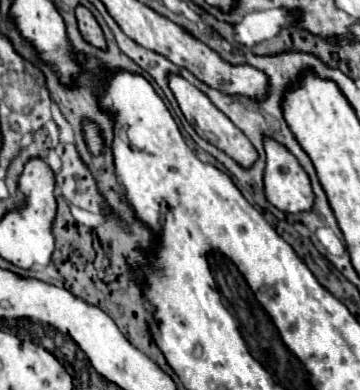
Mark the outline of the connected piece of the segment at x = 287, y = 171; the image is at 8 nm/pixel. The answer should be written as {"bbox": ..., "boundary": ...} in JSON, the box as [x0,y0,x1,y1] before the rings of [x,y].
{"bbox":[266,140,314,212],"boundary":[[[266,140],[266,198],[282,212],[304,212],[314,204],[310,180],[298,160],[278,142]]]}

